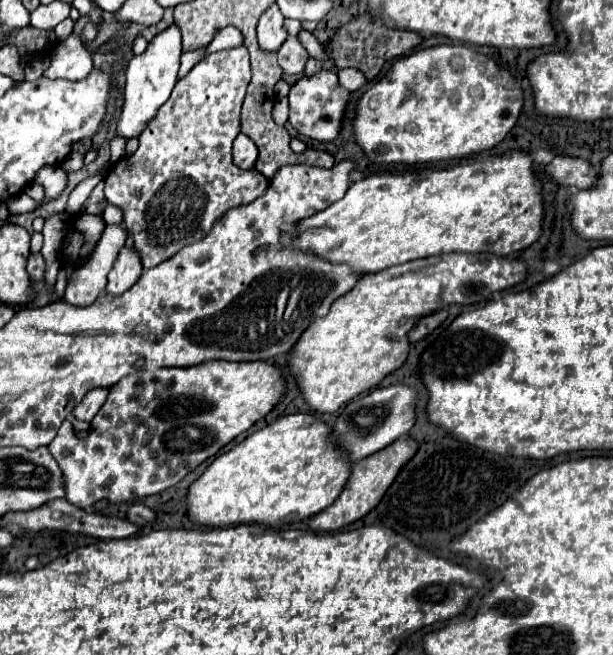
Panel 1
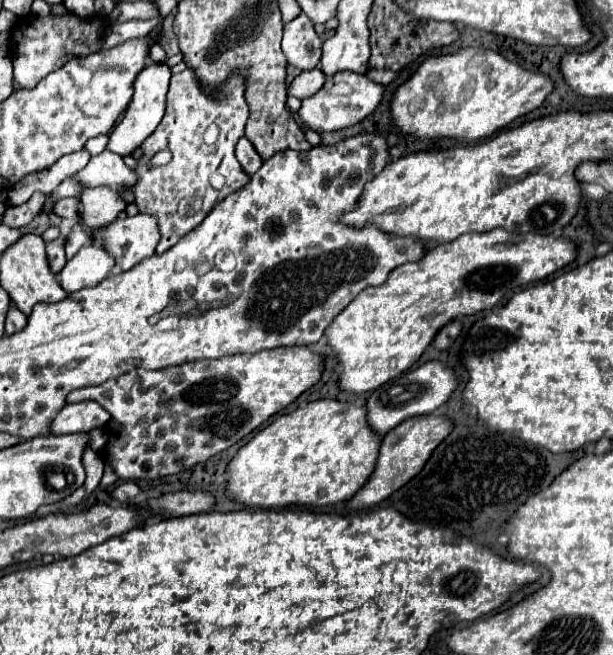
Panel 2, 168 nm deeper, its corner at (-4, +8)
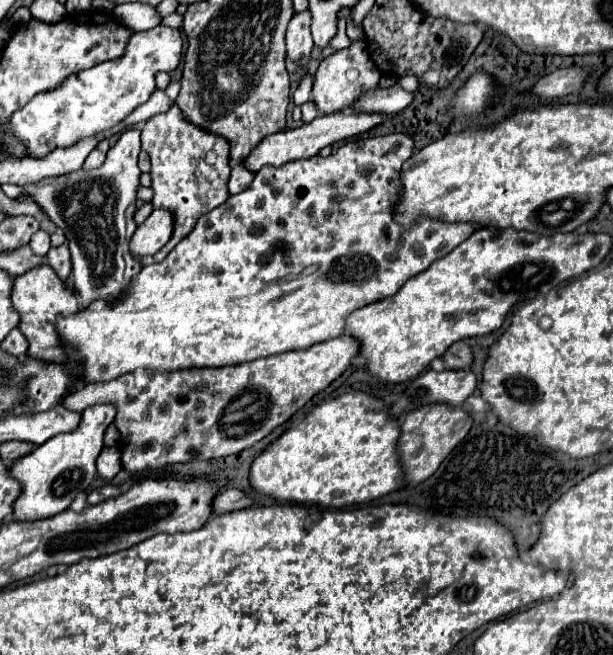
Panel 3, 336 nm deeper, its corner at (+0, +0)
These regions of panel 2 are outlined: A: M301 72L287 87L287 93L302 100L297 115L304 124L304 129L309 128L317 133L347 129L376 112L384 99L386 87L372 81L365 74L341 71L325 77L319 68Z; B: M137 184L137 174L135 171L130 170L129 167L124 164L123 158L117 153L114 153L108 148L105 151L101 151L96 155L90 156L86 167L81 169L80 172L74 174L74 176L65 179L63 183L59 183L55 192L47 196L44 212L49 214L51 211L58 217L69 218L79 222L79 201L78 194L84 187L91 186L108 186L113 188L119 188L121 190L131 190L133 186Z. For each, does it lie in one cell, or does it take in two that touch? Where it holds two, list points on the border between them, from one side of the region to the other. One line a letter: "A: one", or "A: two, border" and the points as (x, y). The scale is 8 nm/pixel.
A: two, border (327, 77), (314, 94), (302, 100)
B: two, border (76, 198), (73, 196), (58, 197), (51, 204), (51, 210)

